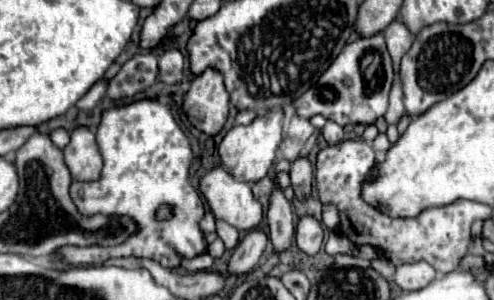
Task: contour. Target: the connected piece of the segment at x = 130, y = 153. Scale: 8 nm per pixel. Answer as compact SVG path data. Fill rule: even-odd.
M140 100L122 108L106 110L96 131L96 141L104 156L102 178L96 182L72 182L72 200L86 216L130 216L138 222L140 232L116 248L66 246L62 248L64 260L72 266L96 266L104 264L108 258L136 256L156 260L166 268L176 268L182 258L194 258L206 252L206 240L198 226L204 216L204 202L188 180L192 150L188 138L172 118L170 108L156 100ZM160 204L170 204L174 208L170 220L156 220Z

